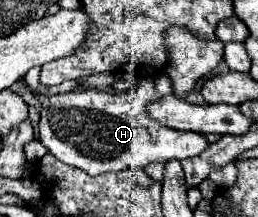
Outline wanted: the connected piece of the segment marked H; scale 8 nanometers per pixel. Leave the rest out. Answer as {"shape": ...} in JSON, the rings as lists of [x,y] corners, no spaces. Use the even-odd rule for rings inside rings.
{"shape":[[[143,79],[131,93],[123,95],[109,95],[97,89],[81,89],[57,95],[45,95],[39,91],[31,93],[37,95],[41,103],[41,143],[59,161],[77,167],[89,175],[119,171],[131,165],[145,167],[151,161],[181,161],[187,157],[201,155],[209,147],[205,135],[173,131],[169,127],[165,129],[165,125],[151,121],[145,115],[145,107],[157,101],[157,97],[161,97],[155,91],[155,83],[151,79]]]}

